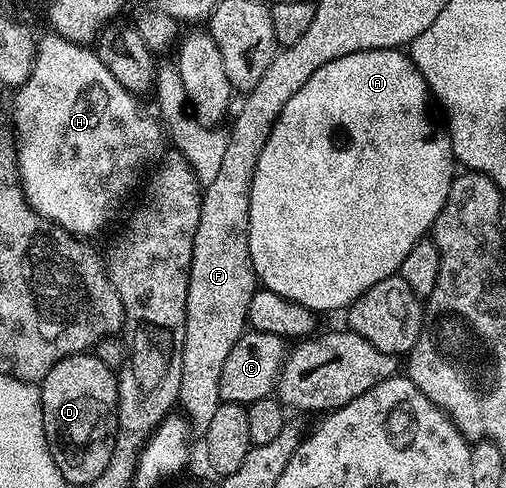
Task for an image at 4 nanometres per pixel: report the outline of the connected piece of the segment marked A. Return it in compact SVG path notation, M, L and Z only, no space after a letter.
M395 48L352 52L352 56L340 56L340 60L324 64L324 68L311 76L308 84L304 84L304 88L300 88L300 92L296 92L288 104L284 104L284 112L280 112L275 120L268 144L264 144L264 152L260 152L260 164L256 164L256 176L250 189L250 255L259 283L265 289L288 300L296 300L296 304L304 304L304 308L315 312L345 311L361 294L368 292L372 284L380 284L380 280L393 278L401 271L404 256L412 252L421 238L431 233L436 216L440 216L440 208L444 208L444 200L448 200L448 192L456 177L456 159L449 133L434 123L430 115L430 102L432 106L430 87L424 76L414 67L410 57Z

